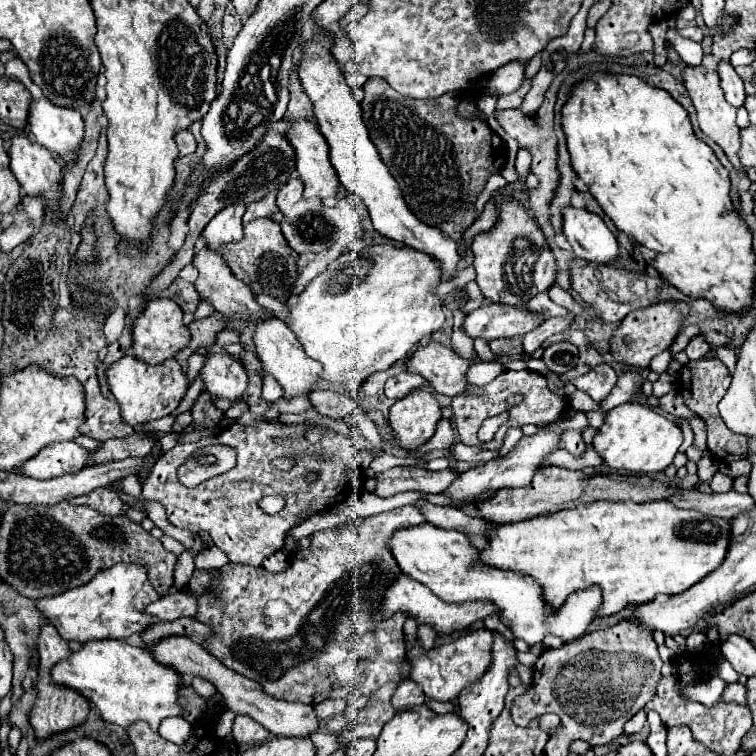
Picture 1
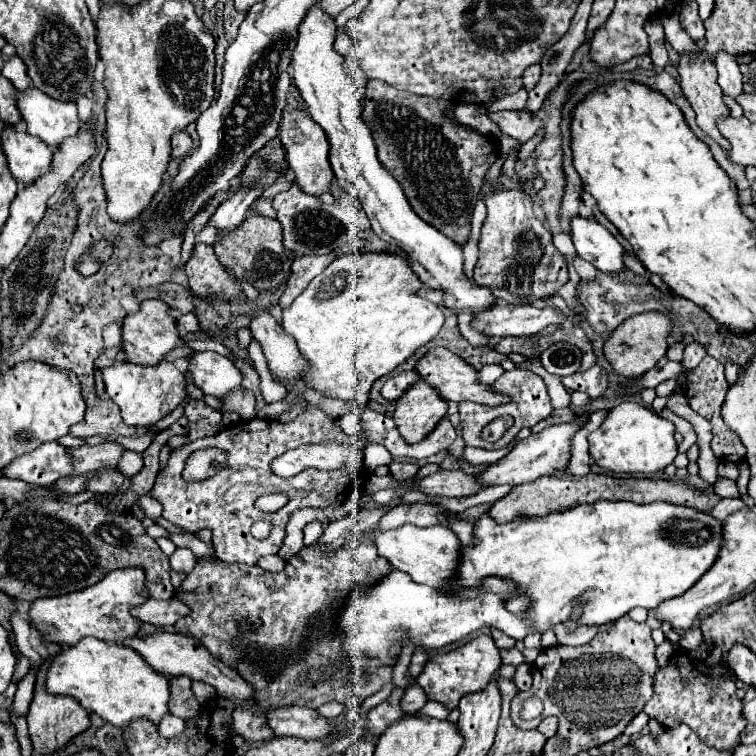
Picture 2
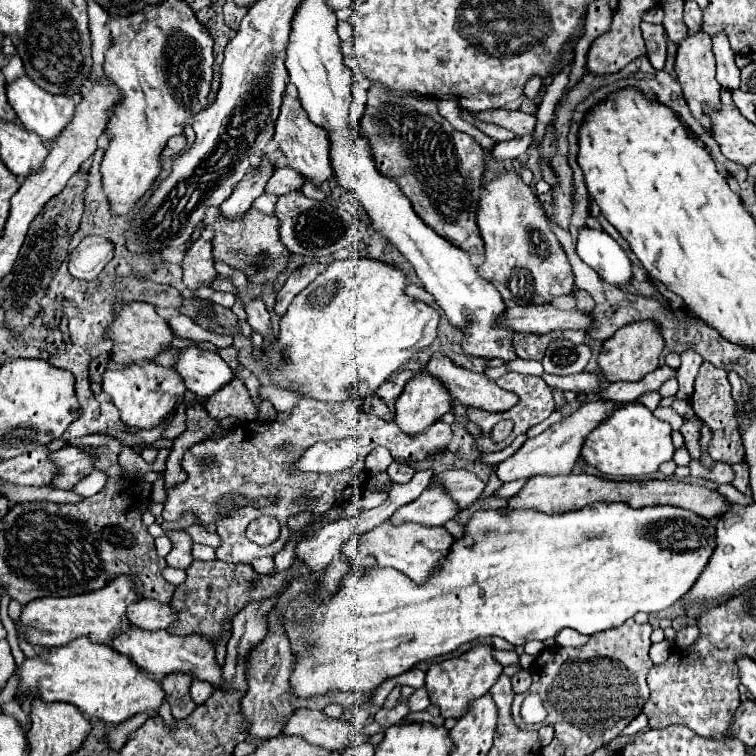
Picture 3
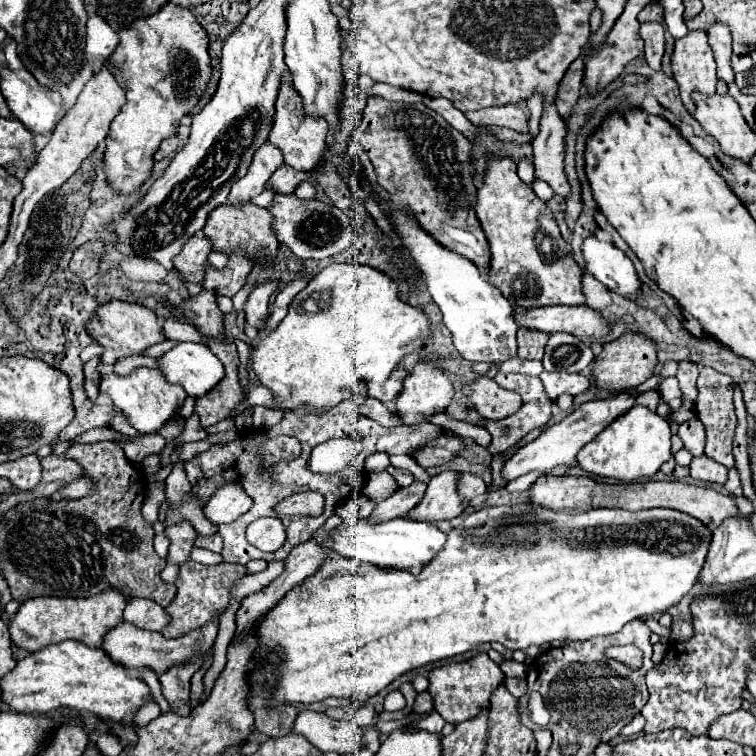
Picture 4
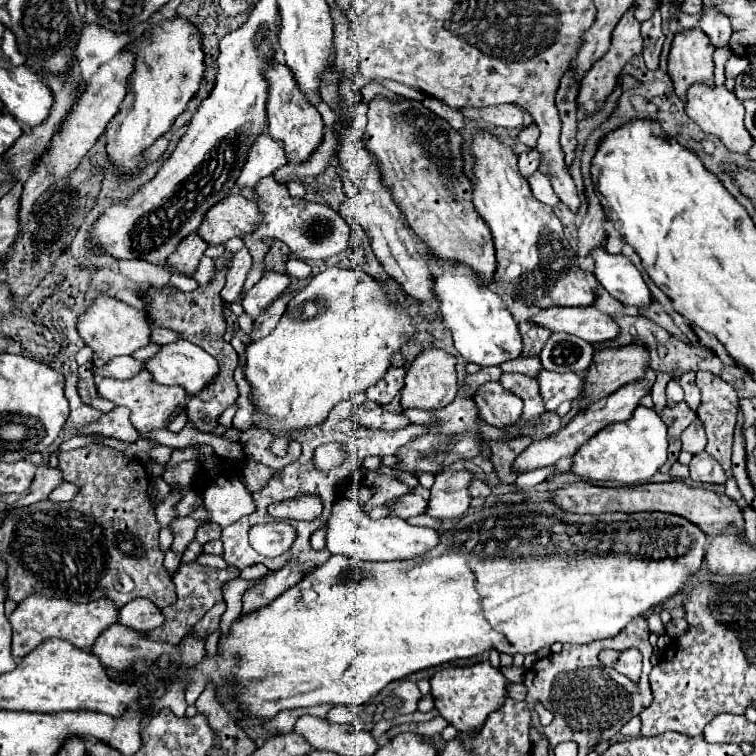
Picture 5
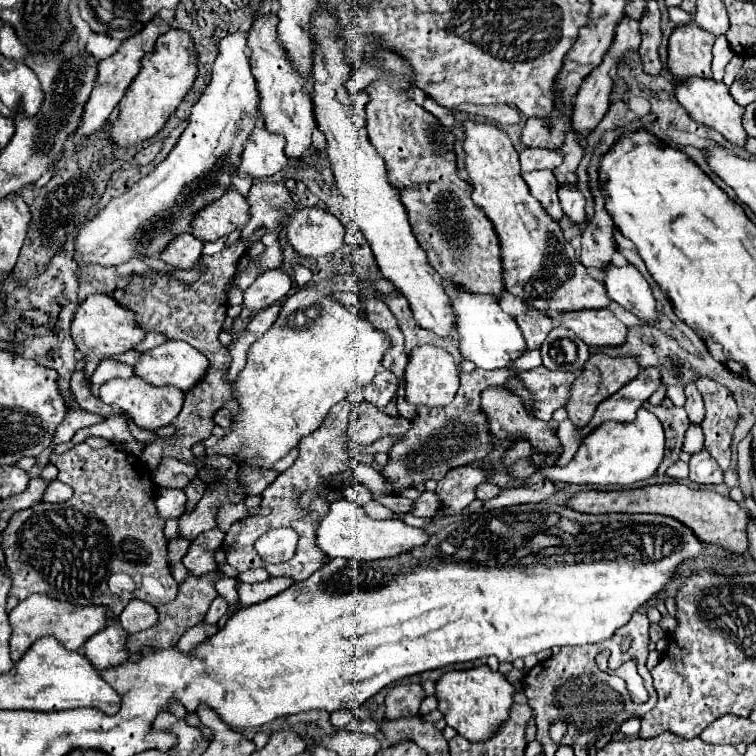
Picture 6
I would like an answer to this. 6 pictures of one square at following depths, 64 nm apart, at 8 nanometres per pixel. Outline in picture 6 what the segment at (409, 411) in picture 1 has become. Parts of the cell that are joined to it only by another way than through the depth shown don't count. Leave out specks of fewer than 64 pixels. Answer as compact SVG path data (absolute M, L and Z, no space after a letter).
M424 344L416 346L410 354L410 360L406 364L404 374L404 388L406 388L406 402L414 406L446 406L454 400L458 390L458 366L454 362L454 356L438 346Z

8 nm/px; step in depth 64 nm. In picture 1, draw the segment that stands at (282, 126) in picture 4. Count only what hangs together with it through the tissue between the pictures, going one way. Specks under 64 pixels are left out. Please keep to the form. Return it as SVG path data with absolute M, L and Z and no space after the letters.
M308 120L292 122L292 126L286 130L286 136L296 150L296 170L304 182L304 198L324 200L324 198L336 196L340 190L340 180L330 164L330 148L328 148L324 136L320 134L320 130L316 128L316 124L308 122Z

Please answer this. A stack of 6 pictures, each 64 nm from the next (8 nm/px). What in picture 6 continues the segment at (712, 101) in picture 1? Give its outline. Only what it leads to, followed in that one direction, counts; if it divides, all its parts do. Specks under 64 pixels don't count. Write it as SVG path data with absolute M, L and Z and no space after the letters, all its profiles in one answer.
M694 22L676 26L668 46L668 74L672 80L682 82L694 76L712 78L712 46L714 36Z

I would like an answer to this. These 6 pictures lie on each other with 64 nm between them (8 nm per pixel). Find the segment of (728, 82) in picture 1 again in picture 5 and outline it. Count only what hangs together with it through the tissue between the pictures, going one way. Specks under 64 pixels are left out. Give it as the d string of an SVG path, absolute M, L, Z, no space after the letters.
M704 10L702 20L700 20L700 28L702 28L702 32L706 32L706 36L710 38L714 48L728 48L732 28L730 28L730 22L724 14L720 14L716 10Z

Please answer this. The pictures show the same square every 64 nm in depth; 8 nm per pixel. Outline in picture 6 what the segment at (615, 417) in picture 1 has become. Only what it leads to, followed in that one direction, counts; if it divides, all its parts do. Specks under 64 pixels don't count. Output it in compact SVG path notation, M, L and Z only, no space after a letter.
M646 408L638 410L638 416L632 422L602 422L592 430L578 448L576 456L566 468L560 466L542 466L526 482L538 484L548 480L554 482L574 482L574 484L620 484L632 486L656 474L658 466L664 460L664 428L660 420Z

